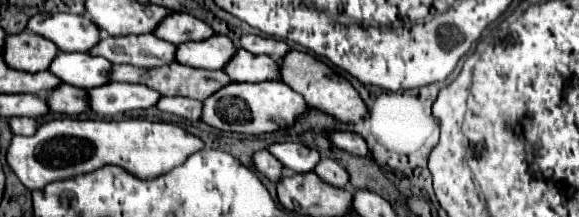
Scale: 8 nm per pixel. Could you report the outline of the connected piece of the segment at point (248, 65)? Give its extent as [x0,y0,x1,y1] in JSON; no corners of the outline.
[225,52,281,82]

